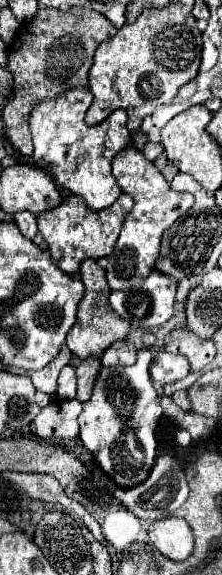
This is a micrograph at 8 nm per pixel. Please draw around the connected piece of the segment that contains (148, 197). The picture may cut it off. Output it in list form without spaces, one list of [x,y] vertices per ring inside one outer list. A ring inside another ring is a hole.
[[[128,145],[122,149],[114,161],[112,161],[112,173],[116,177],[116,183],[124,193],[128,193],[134,199],[134,207],[126,217],[126,223],[122,227],[122,233],[116,241],[116,247],[112,255],[108,257],[106,267],[106,279],[112,291],[130,291],[138,287],[152,271],[154,263],[160,253],[160,237],[162,233],[182,215],[188,213],[188,209],[194,203],[194,197],[190,193],[176,193],[170,189],[168,181],[162,177],[162,173],[154,167],[152,161],[148,161],[142,151]]]

